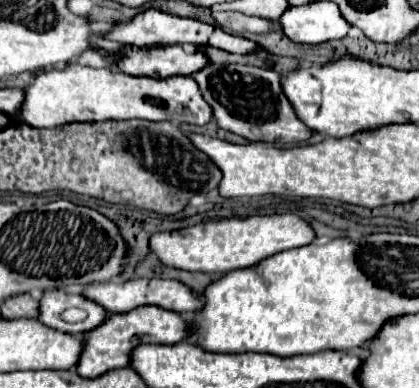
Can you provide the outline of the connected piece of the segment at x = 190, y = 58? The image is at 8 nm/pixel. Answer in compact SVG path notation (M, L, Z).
M117 46L117 48L95 48L95 52L115 64L121 72L133 76L191 76L209 64L209 60L197 50L183 50L183 46L167 48L135 48L135 46Z

